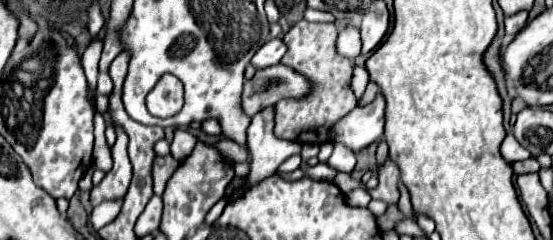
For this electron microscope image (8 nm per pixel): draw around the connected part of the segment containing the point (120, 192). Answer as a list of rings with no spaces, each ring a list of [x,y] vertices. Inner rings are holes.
[[[114,124],[116,130],[116,144],[112,146],[112,158],[114,158],[114,168],[104,176],[104,180],[92,188],[90,200],[92,206],[98,206],[104,200],[116,200],[126,196],[126,190],[132,180],[132,164],[126,152],[128,146],[128,136],[126,132]]]

